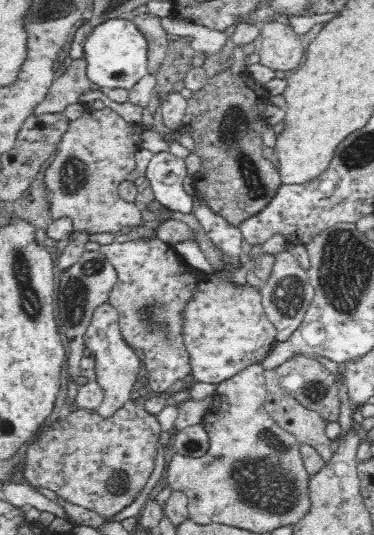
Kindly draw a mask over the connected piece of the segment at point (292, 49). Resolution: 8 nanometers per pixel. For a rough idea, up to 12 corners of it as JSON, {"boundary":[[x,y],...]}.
{"boundary":[[261,24],[260,64],[287,74],[303,46],[296,28]]}

